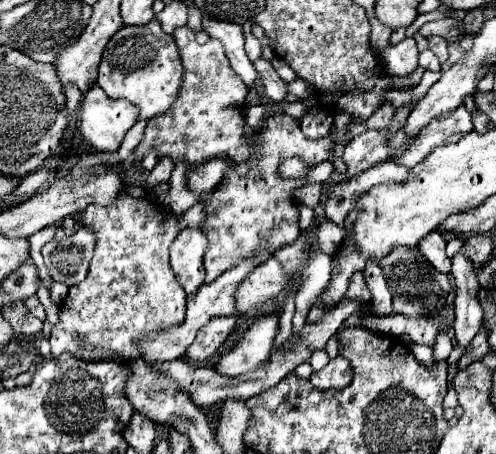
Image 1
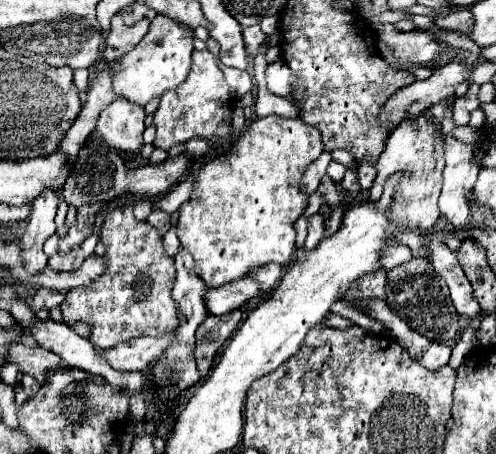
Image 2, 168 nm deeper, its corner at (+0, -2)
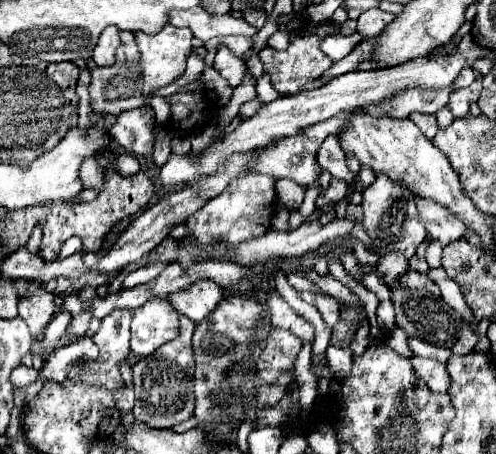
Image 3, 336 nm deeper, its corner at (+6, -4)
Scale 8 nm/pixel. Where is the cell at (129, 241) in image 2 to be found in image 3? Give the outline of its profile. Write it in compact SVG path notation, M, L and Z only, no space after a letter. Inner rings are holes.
M152 298L142 308L134 310L132 340L130 340L130 348L132 348L134 354L138 354L138 356L150 356L162 344L174 340L174 336L178 336L178 312L174 308L170 308L168 300Z

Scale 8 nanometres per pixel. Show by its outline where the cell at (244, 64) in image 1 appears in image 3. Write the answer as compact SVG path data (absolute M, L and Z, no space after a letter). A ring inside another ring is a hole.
M226 46L218 50L214 60L214 70L230 84L230 88L240 86L244 82L244 74L248 72L246 64L240 58L236 58Z

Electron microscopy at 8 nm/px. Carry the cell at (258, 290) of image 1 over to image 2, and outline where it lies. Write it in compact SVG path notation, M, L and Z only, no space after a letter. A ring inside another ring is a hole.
M240 278L236 282L228 282L228 286L220 288L210 288L204 294L208 312L214 316L224 316L230 314L232 310L238 310L246 306L252 298L260 296L260 284L254 278Z

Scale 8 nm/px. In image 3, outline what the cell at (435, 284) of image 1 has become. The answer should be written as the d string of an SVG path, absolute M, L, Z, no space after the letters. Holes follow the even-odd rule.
M416 270L404 274L400 284L392 288L392 304L396 308L396 326L400 326L410 338L418 338L430 346L450 350L458 342L458 328L462 318L442 300L440 288L428 278L428 274L420 274Z

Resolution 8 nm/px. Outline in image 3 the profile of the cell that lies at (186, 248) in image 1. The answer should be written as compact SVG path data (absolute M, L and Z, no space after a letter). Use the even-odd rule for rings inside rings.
M180 314L180 334L176 340L160 346L154 354L142 358L134 368L136 406L134 418L154 428L174 428L188 420L194 412L194 358L192 358L192 332L194 322Z

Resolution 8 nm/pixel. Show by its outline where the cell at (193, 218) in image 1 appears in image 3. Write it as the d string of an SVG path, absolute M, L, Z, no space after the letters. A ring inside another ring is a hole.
M154 264L154 266L146 266L146 268L138 268L134 272L130 272L124 282L122 282L122 288L134 288L138 284L144 284L144 282L150 282L152 278L156 278L166 266L164 264Z

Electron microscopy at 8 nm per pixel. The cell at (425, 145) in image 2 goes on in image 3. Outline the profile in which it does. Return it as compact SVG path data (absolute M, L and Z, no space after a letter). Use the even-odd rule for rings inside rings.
M378 174L376 182L364 190L364 200L362 200L362 226L372 240L372 250L378 256L386 256L390 252L402 252L408 260L416 254L416 248L424 242L426 238L426 228L418 220L416 204L414 204L414 192L406 188L402 182L394 182L392 178Z

